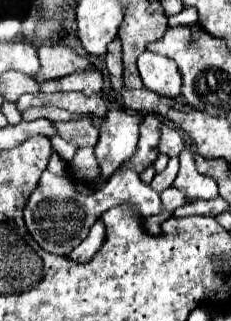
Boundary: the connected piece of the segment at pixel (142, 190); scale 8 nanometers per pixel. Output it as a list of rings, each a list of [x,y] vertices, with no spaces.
[[[129,168],[117,170],[109,178],[109,182],[93,194],[79,192],[77,186],[67,176],[55,176],[49,170],[45,170],[25,206],[25,226],[43,250],[59,254],[59,256],[67,256],[75,246],[79,246],[87,238],[89,228],[99,220],[101,212],[125,200],[135,204],[137,214],[143,214],[145,218],[161,214],[163,210],[163,202],[159,194],[151,186],[143,184],[135,170],[129,170]]]

